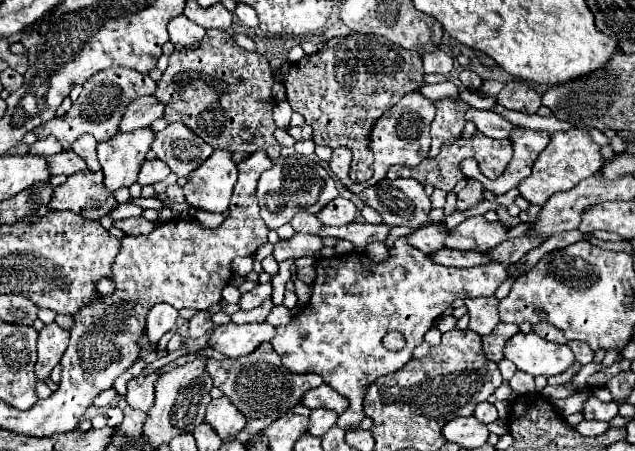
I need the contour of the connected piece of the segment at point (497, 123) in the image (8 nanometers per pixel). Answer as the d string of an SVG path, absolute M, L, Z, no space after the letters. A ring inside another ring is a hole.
M470 107L470 111L466 111L464 117L466 117L466 121L472 121L478 131L486 133L492 139L508 139L510 131L514 129L514 125L508 119L504 119L502 115L498 115L494 111Z

